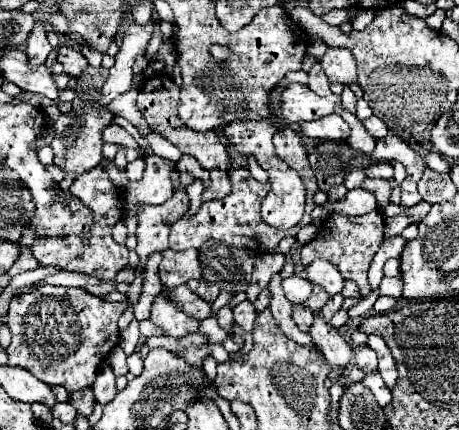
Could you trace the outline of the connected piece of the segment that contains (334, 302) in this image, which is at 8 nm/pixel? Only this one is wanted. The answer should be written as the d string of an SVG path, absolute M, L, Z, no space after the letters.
M337 294L337 296L331 296L331 298L327 300L327 304L321 308L321 314L323 314L323 318L325 318L327 322L329 322L331 316L341 308L341 302L343 302L343 296Z

